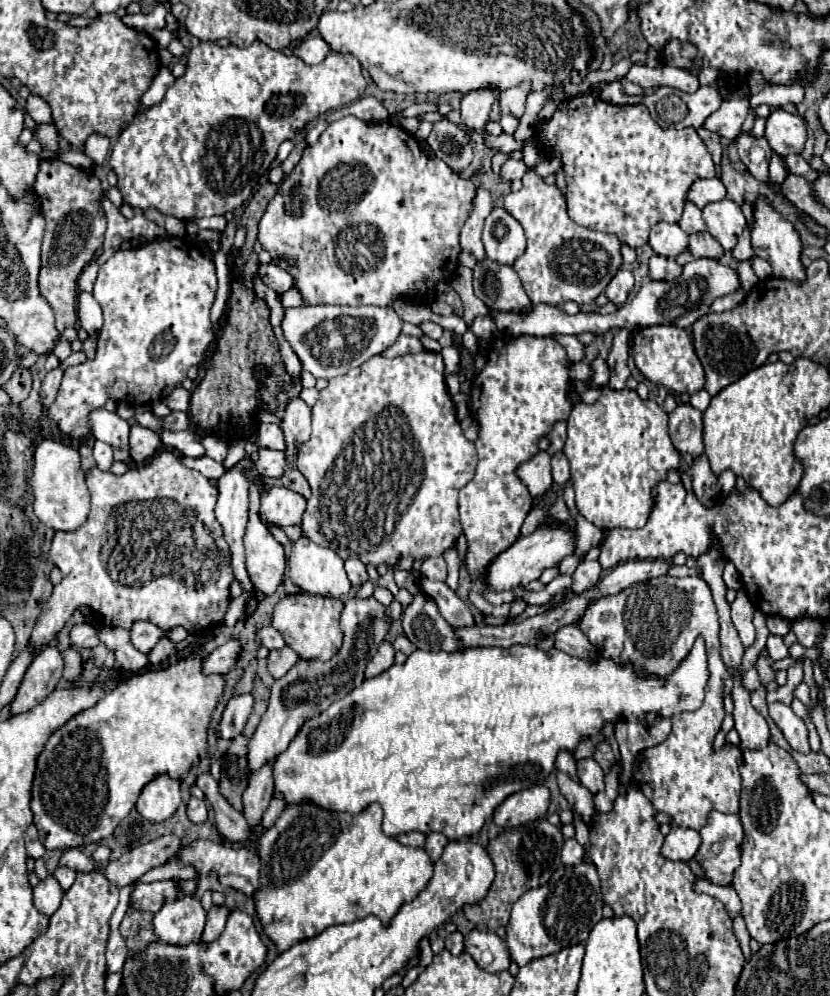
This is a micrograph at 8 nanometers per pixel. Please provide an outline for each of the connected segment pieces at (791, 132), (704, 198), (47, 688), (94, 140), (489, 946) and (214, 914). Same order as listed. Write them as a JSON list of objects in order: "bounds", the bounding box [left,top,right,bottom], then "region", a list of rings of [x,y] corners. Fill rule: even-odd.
[{"bounds":[766,109,806,157],"region":[[[774,109],[766,119],[766,141],[772,151],[786,157],[790,153],[802,153],[806,141],[806,125],[800,115],[792,115],[784,109]]]},{"bounds":[688,177,726,209],"region":[[[718,177],[714,179],[698,179],[688,189],[688,201],[698,205],[700,209],[712,201],[722,201],[726,197],[726,189]]]},{"bounds":[10,647,64,715],"region":[[[46,647],[40,655],[36,655],[22,679],[14,701],[10,703],[10,711],[18,715],[44,701],[56,689],[58,679],[62,679],[62,667],[64,659],[56,647]]]},{"bounds":[84,133,110,165],"region":[[[92,133],[86,143],[84,143],[84,153],[88,157],[94,159],[96,165],[102,165],[108,157],[108,151],[110,151],[110,139],[106,135],[98,135],[98,133]]]},{"bounds":[464,929,510,973],"region":[[[472,929],[464,941],[464,949],[476,959],[476,963],[490,971],[490,973],[498,973],[510,967],[510,955],[508,955],[508,945],[504,943],[504,939],[500,939],[496,933],[492,931],[480,931],[480,929]],[[482,953],[490,953],[492,961],[488,965],[482,963]]]},{"bounds":[200,907,228,945],"region":[[[212,907],[208,911],[208,917],[206,917],[206,927],[204,927],[204,933],[200,937],[200,943],[202,945],[208,945],[212,941],[218,939],[218,935],[224,931],[224,925],[226,925],[226,917],[228,917],[228,909],[226,907]]]}]

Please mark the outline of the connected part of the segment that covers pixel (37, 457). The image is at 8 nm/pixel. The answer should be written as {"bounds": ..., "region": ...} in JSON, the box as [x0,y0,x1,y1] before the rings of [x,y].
{"bounds":[32,439,90,531],"region":[[[44,439],[34,453],[32,469],[32,493],[36,517],[56,531],[76,531],[90,511],[90,493],[86,489],[84,471],[80,467],[80,455],[74,447],[62,445],[52,439]]]}

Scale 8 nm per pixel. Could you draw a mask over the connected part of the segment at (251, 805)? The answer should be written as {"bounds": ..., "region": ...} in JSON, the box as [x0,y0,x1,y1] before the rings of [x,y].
{"bounds":[242,763,274,839],"region":[[[266,763],[256,773],[252,773],[252,777],[248,781],[248,787],[242,795],[242,805],[244,805],[242,815],[248,819],[248,823],[252,823],[250,839],[256,839],[254,827],[260,823],[264,811],[268,809],[268,803],[272,799],[272,791],[274,791],[272,763]]]}

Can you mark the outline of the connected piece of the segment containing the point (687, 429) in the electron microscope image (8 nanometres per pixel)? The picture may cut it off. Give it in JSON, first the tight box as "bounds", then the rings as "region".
{"bounds":[670,403,704,459],"region":[[[678,403],[676,411],[670,413],[670,439],[680,453],[690,453],[694,459],[704,453],[702,429],[700,411],[692,405]]]}

